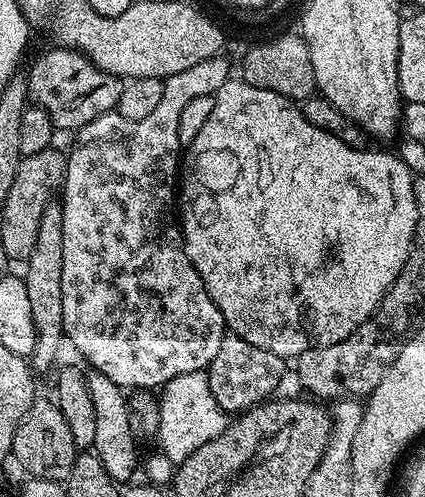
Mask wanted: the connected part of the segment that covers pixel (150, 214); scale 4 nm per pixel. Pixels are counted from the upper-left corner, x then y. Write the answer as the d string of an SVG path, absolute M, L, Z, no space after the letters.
M219 55L198 63L196 67L188 67L188 71L180 71L180 75L172 75L164 80L164 96L160 99L156 111L145 119L124 119L117 111L111 111L92 119L83 129L77 130L74 146L68 149L66 158L66 180L60 190L60 204L64 215L64 271L60 275L62 302L64 303L64 323L62 328L65 336L74 343L75 347L91 361L97 372L108 375L112 383L122 386L127 391L154 391L154 388L164 387L176 375L200 373L210 368L210 361L216 359L216 351L220 351L220 343L227 332L216 303L208 295L196 267L192 267L192 259L188 259L186 247L182 244L182 227L179 214L176 212L176 190L180 181L180 154L183 145L180 143L180 117L192 103L201 97L213 97L218 90L231 80L230 65L225 56Z

